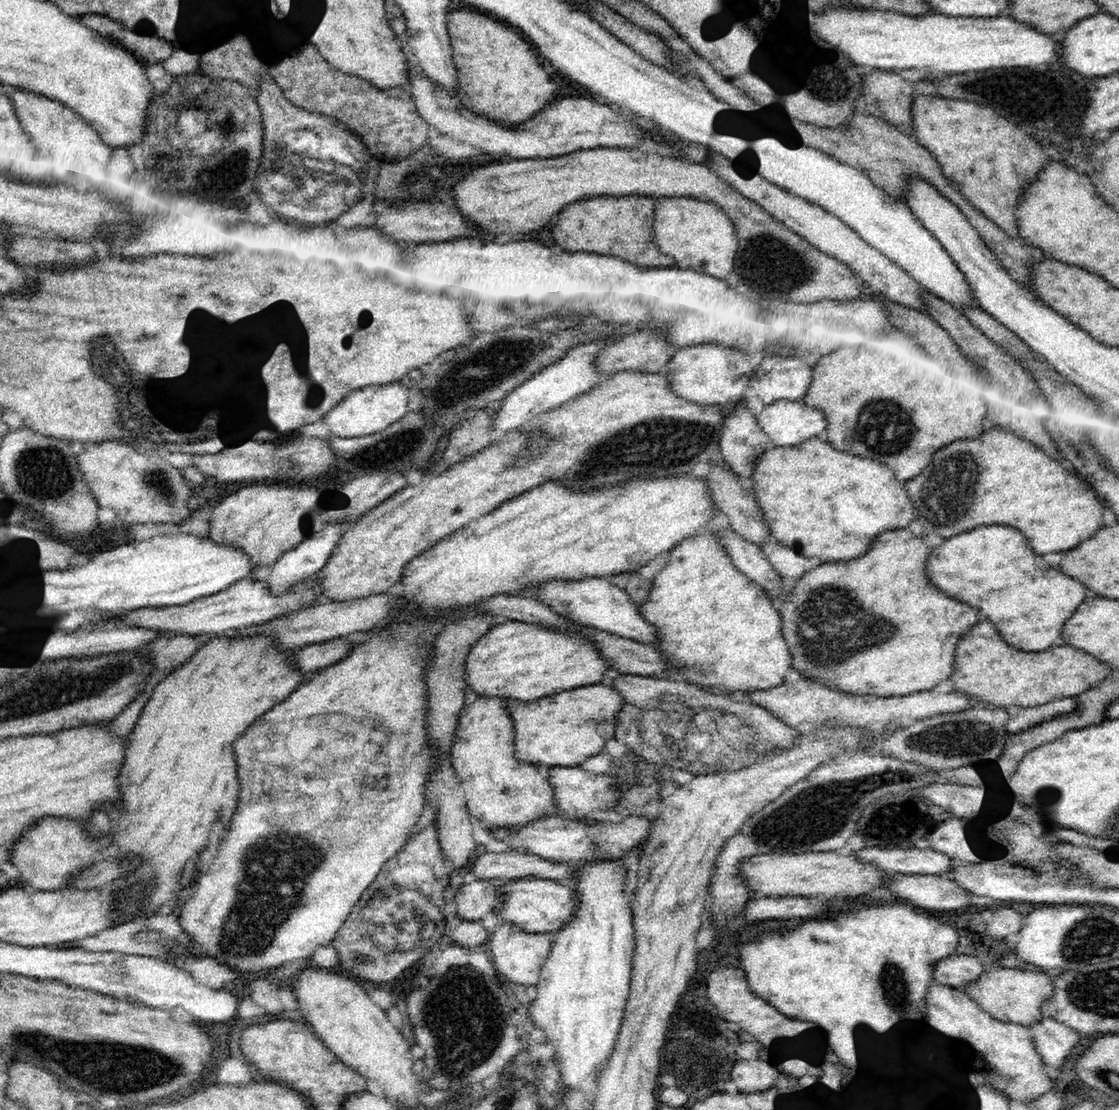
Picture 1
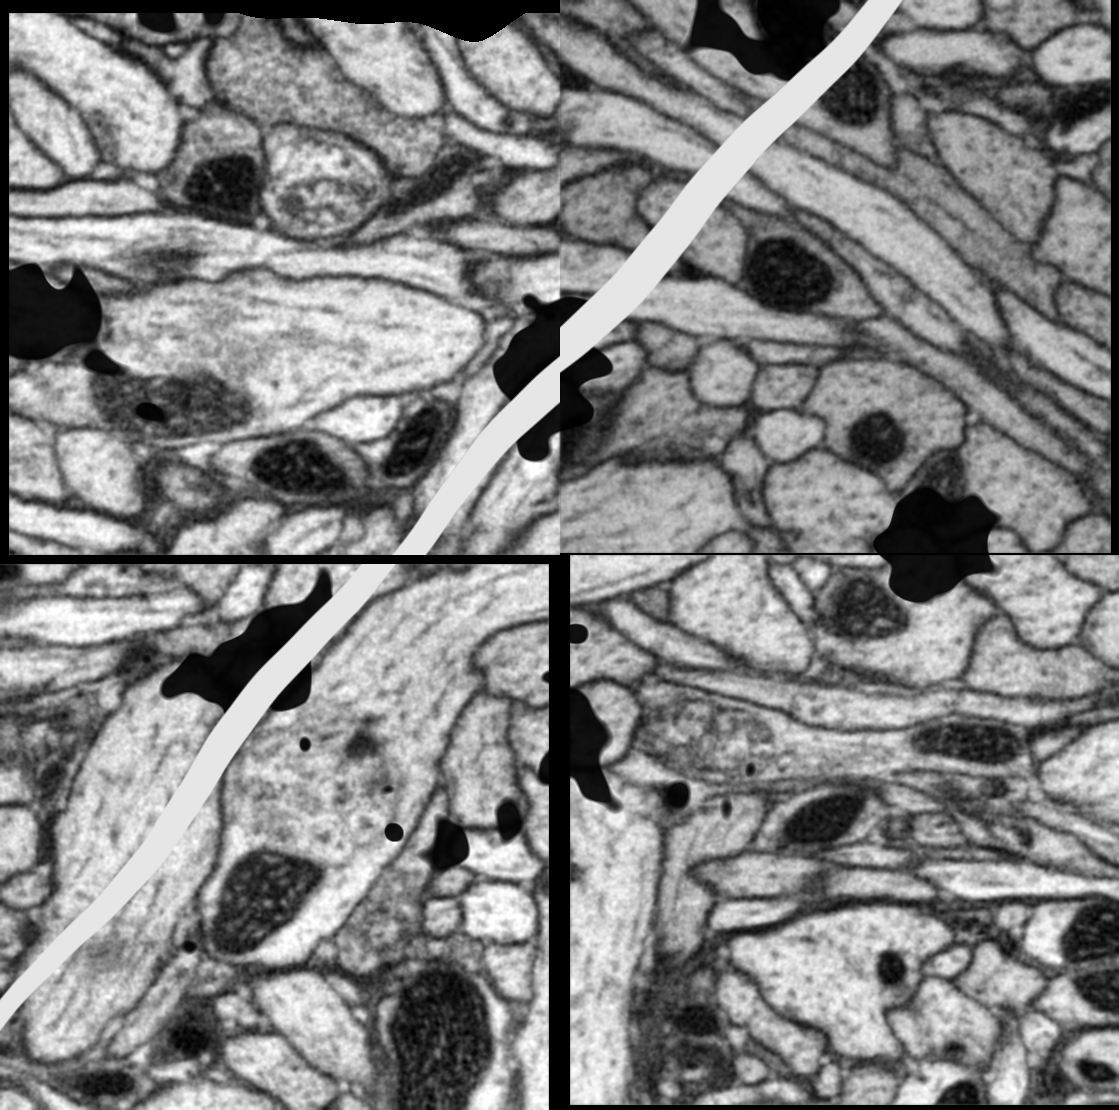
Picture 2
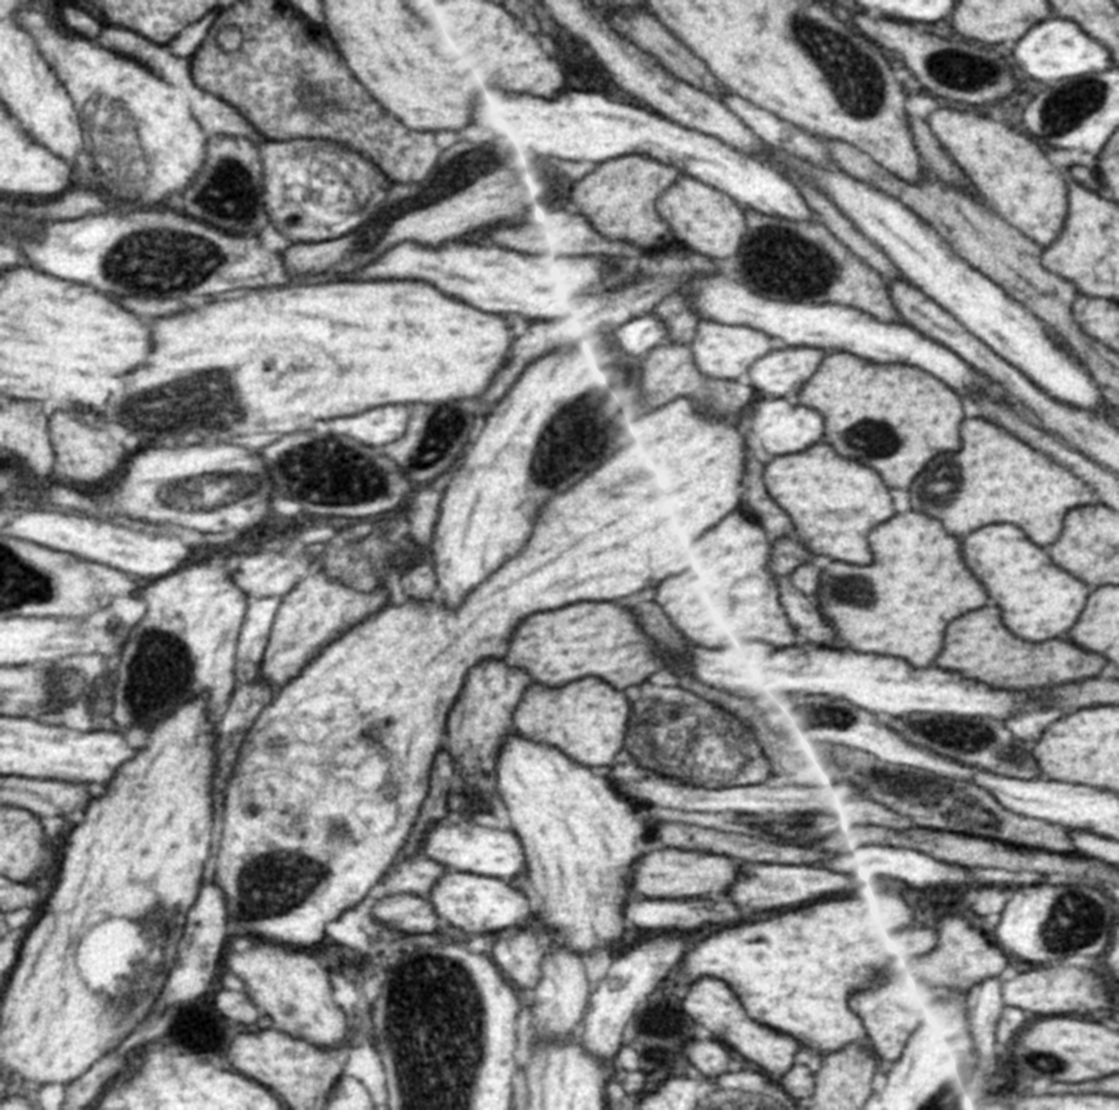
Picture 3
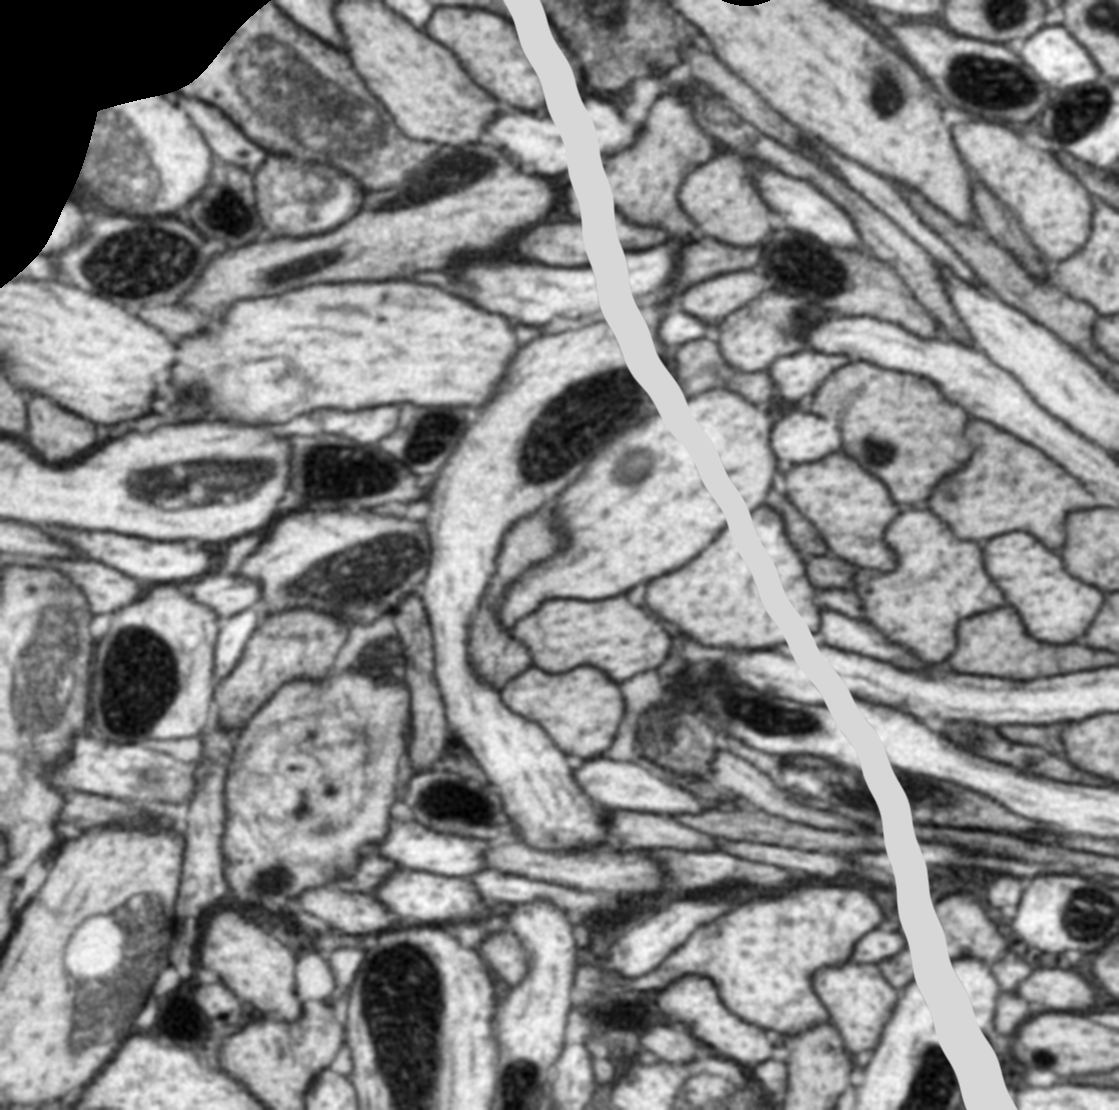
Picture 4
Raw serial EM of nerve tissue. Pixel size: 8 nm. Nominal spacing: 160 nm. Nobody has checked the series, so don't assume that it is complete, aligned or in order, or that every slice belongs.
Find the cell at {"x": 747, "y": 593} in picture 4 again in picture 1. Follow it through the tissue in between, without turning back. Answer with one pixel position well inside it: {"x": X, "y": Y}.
{"x": 718, "y": 630}

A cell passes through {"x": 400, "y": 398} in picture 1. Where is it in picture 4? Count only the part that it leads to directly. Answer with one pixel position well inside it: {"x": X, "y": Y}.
{"x": 369, "y": 426}

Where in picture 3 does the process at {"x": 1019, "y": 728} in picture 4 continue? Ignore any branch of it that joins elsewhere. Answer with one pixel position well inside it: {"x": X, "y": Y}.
{"x": 1031, "y": 725}

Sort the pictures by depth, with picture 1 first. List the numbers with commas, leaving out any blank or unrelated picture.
1, 2, 3, 4

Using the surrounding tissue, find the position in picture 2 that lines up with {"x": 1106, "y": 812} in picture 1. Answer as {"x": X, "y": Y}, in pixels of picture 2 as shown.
{"x": 1117, "y": 812}

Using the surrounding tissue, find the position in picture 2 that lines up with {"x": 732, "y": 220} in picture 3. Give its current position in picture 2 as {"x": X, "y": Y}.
{"x": 740, "y": 236}

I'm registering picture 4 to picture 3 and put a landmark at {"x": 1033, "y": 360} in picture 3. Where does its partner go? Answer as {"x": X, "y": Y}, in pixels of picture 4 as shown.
{"x": 1039, "y": 366}

